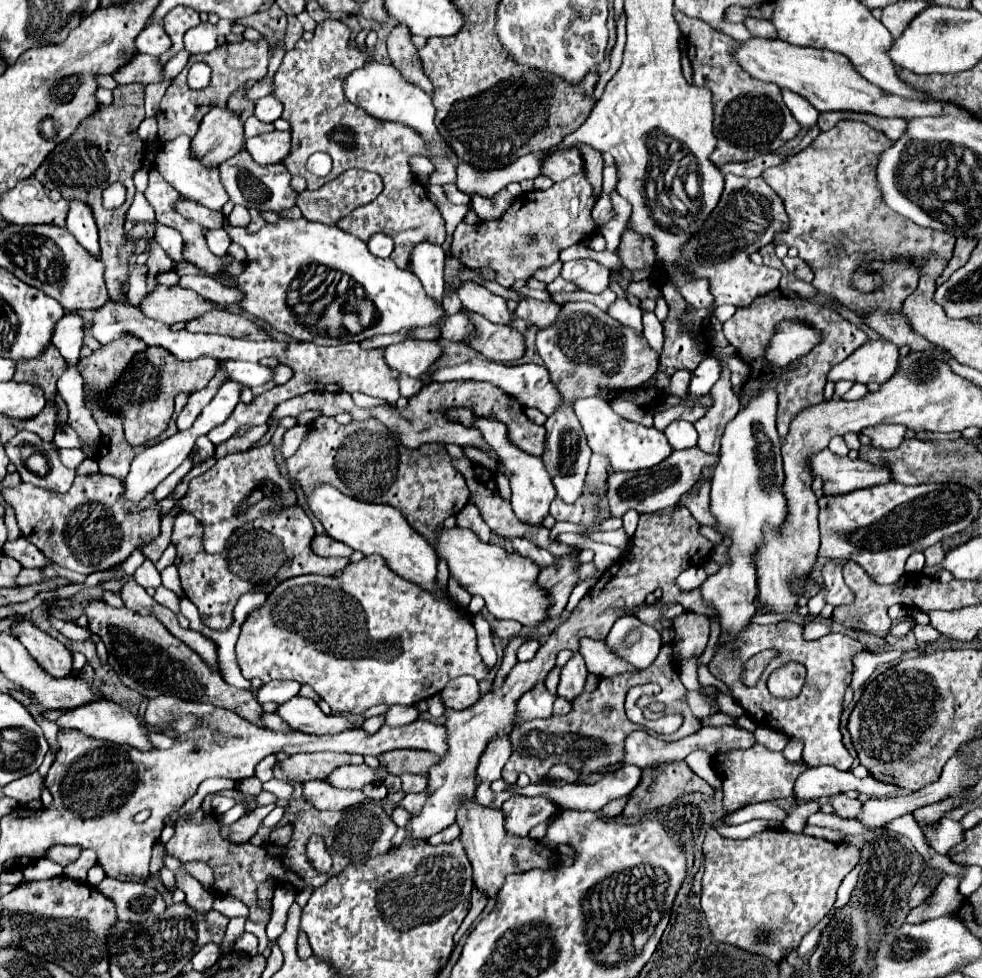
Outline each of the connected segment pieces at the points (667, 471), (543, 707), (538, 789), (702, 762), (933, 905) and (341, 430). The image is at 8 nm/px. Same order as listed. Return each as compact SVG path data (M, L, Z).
M687 448L687 450L675 450L663 464L657 464L655 468L645 468L639 472L619 472L609 478L609 508L613 518L621 518L627 510L637 510L639 514L655 514L663 508L675 506L679 498L693 488L697 478L701 476L701 470L705 466L717 464L719 456L705 454L699 448Z
M535 684L535 688L531 688L529 692L525 692L517 704L517 718L513 722L513 728L519 728L521 724L525 724L527 720L535 720L535 718L549 718L551 716L551 706L555 702L555 696L551 696L545 688L545 684Z
M619 766L615 770L609 770L607 776L595 784L567 784L567 786L554 786L547 783L541 784L530 784L524 788L518 787L516 784L507 784L503 779L496 780L492 783L491 789L494 792L501 792L506 789L515 791L517 794L525 796L538 796L538 795L547 795L555 804L559 804L561 808L565 810L581 810L581 812L597 812L601 810L607 802L615 800L615 798L621 798L621 796L627 796L633 792L633 788L639 784L641 780L641 768L635 768L635 766Z
M703 750L691 752L691 754L685 758L685 762L687 762L687 766L689 766L697 776L701 776L703 780L707 780L713 788L721 788L721 780L719 780L719 776L717 776L715 770L713 770L711 758L707 758L707 754L705 754Z
M945 876L941 880L941 884L935 888L935 892L921 902L917 908L913 908L907 916L907 922L915 924L915 922L925 922L931 918L939 918L939 916L947 916L947 914L955 914L955 910L963 904L963 896L957 890L959 880L953 876Z
M317 416L297 448L297 452L285 460L289 476L303 488L311 490L317 482L333 484L345 496L371 504L389 504L397 508L403 518L425 540L433 538L431 532L443 524L447 516L455 516L463 510L469 498L469 488L455 470L453 458L443 444L423 444L419 448L407 448L399 442L395 432L383 424L351 422L341 426L335 418Z

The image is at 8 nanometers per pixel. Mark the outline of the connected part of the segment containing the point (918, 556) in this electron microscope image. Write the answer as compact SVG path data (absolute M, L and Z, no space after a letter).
M915 552L907 558L907 564L905 564L905 572L921 572L923 570L923 564L925 564L925 558L923 558L923 552Z

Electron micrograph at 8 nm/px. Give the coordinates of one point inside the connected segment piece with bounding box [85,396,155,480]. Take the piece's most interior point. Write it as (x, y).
(116, 455)

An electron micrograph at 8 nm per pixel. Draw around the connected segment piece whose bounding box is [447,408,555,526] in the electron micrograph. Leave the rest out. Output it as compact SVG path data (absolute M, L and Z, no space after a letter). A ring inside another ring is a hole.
M463 408L449 410L447 416L449 416L451 420L457 420L457 422L465 424L465 426L477 428L477 430L485 436L485 440L489 442L489 446L499 454L499 460L501 460L501 464L503 464L501 470L511 474L511 480L509 480L509 482L511 482L511 506L513 506L515 516L517 516L523 524L531 524L531 526L543 524L545 516L549 514L549 504L551 504L553 498L555 498L555 488L553 488L553 484L551 484L549 474L545 472L545 466L543 466L541 458L529 456L529 454L525 454L523 450L515 448L515 446L507 440L507 428L505 428L505 424L501 424L499 420L489 420L489 418L479 418L479 420L477 420L477 418L471 414L471 410L463 410Z

